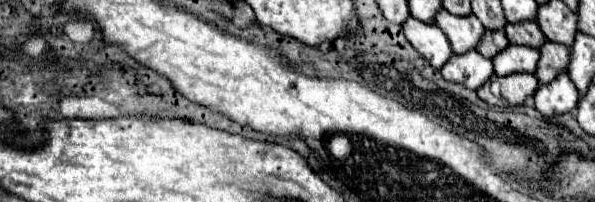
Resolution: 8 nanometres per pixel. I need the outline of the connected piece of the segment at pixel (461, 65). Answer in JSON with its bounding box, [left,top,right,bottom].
[440,51,494,91]

